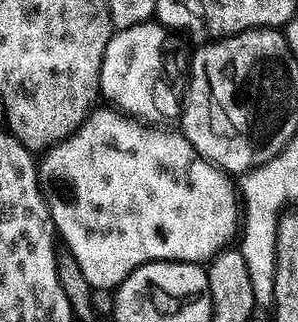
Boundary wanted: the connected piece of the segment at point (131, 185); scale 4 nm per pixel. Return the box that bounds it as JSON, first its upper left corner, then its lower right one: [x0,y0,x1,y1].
[38,106,238,288]

